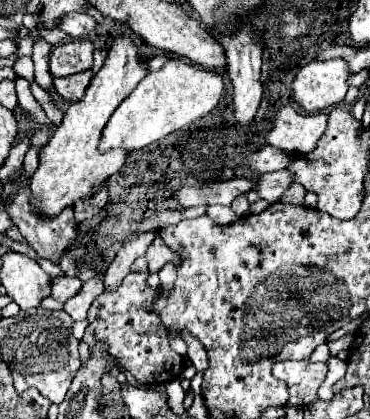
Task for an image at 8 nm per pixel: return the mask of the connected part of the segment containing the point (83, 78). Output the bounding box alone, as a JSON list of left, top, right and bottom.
[54,71,92,103]

